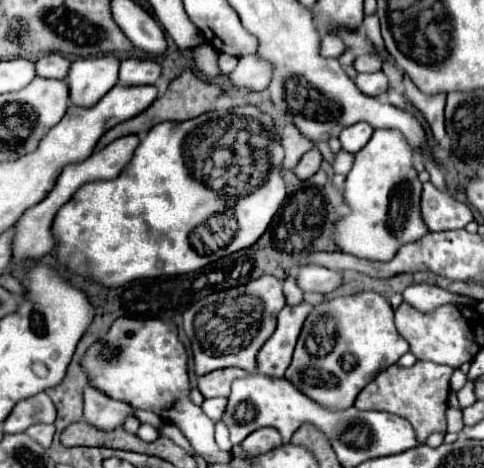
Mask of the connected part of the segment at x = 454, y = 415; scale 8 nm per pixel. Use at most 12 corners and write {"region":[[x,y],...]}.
{"region":[[447,408],[447,432],[461,432],[463,414],[459,408]]}

